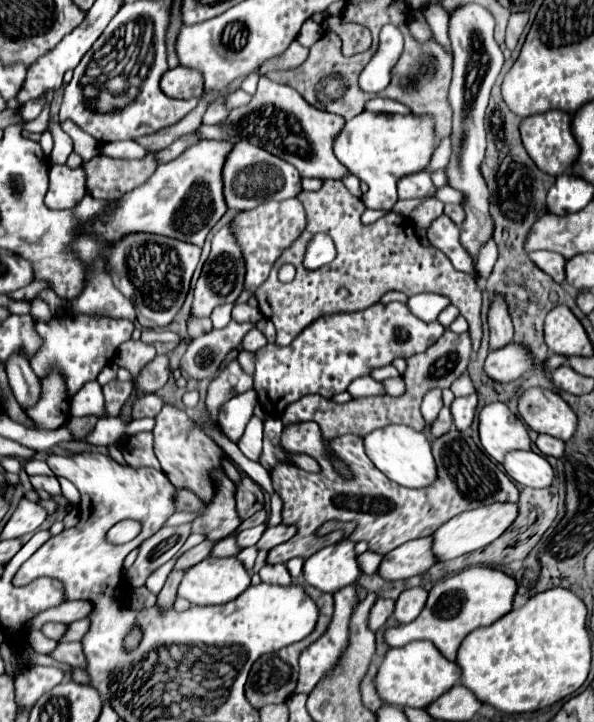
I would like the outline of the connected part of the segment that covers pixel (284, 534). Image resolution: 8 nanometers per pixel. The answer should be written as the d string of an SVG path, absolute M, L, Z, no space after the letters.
M286 524L272 526L272 528L268 528L268 530L262 534L262 538L258 540L256 548L270 550L270 548L274 548L274 546L284 544L286 540L290 540L290 538L294 536L294 532L296 532L296 528L294 528L294 526L286 526Z

